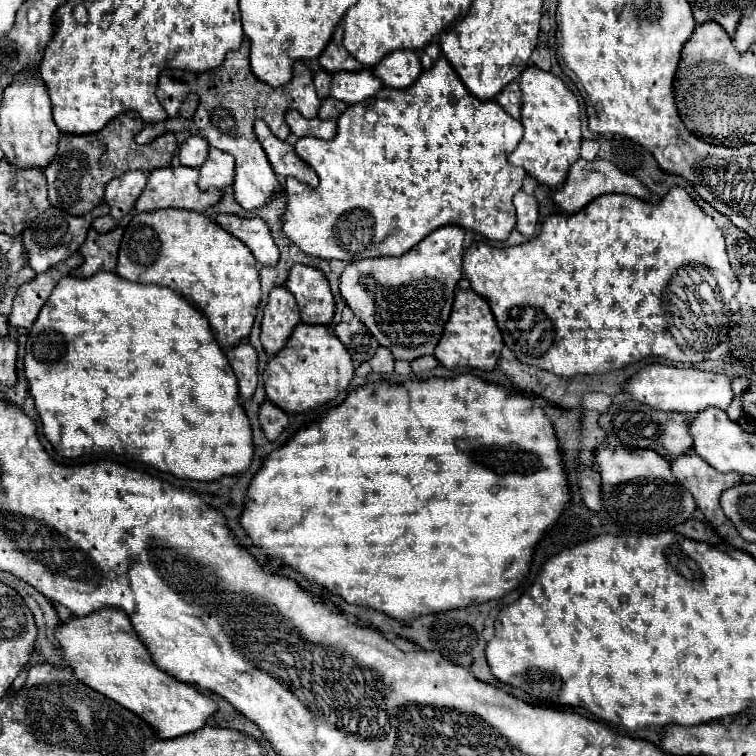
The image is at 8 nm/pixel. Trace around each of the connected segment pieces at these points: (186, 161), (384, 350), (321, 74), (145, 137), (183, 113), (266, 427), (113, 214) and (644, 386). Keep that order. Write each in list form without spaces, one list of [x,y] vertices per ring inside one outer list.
[[[192,135],[180,145],[178,161],[186,167],[200,167],[204,163],[204,159],[208,157],[208,149],[210,149],[210,145],[204,143],[204,137]]]
[[[378,347],[374,357],[370,359],[374,373],[394,373],[394,357],[388,347]]]
[[[320,69],[314,73],[314,87],[316,87],[316,93],[320,99],[326,99],[328,97],[328,85],[330,85],[330,73]]]
[[[146,123],[146,125],[144,125],[144,129],[142,129],[138,135],[134,135],[134,139],[136,139],[136,143],[150,143],[150,141],[152,141],[156,135],[158,135],[156,125]]]
[[[191,93],[188,97],[182,102],[178,117],[184,117],[191,119],[194,115],[199,103],[199,98],[196,94]]]
[[[264,401],[260,405],[260,413],[258,413],[258,421],[262,431],[266,433],[266,437],[270,441],[276,441],[278,435],[282,433],[282,429],[288,425],[288,413],[282,411],[280,407],[276,407],[270,401]]]
[[[128,171],[120,177],[114,177],[106,185],[106,193],[104,193],[104,199],[110,207],[110,213],[104,217],[96,217],[92,221],[92,227],[96,227],[98,233],[112,231],[118,225],[118,221],[126,213],[130,213],[136,197],[140,197],[144,185],[146,185],[146,173],[144,171]]]
[[[648,363],[640,371],[636,371],[626,383],[624,393],[632,399],[650,405],[652,409],[660,411],[678,411],[678,413],[698,413],[706,407],[728,409],[732,401],[730,379],[720,373],[700,371],[692,367],[678,367],[678,365],[664,365],[664,363]]]

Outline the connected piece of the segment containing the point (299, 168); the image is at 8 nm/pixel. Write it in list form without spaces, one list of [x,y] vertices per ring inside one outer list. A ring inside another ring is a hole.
[[[256,119],[254,133],[256,133],[262,149],[266,151],[268,161],[270,161],[274,173],[278,173],[282,177],[296,177],[298,181],[302,181],[302,183],[306,183],[310,187],[318,185],[316,171],[306,161],[302,161],[296,155],[292,143],[280,141],[278,137],[274,137],[270,127],[262,119]]]

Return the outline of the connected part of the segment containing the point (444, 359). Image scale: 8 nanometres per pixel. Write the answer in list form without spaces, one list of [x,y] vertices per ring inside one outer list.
[[[462,277],[456,287],[456,297],[454,297],[454,307],[452,307],[450,319],[444,327],[444,333],[434,351],[434,357],[448,369],[456,369],[456,367],[476,369],[478,367],[482,371],[492,371],[498,363],[502,345],[504,345],[502,333],[494,321],[488,301],[482,295],[478,295],[474,289],[470,289],[470,281],[466,277]]]

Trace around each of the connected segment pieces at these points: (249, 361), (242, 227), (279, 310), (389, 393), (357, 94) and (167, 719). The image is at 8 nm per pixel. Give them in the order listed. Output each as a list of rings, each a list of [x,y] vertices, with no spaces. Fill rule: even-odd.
[[[250,343],[234,345],[226,351],[226,357],[238,377],[238,389],[242,399],[250,399],[258,383],[258,355]]]
[[[222,213],[216,217],[216,223],[232,233],[236,239],[240,239],[256,257],[258,263],[262,265],[276,265],[278,261],[278,247],[272,241],[268,225],[260,221],[258,217],[254,219],[244,219],[232,213]]]
[[[274,287],[264,307],[260,335],[262,347],[268,355],[278,353],[286,345],[296,323],[300,323],[300,313],[294,295],[286,287]]]
[[[466,373],[452,379],[408,379],[400,385],[374,381],[352,389],[344,403],[332,407],[320,421],[298,429],[284,445],[276,447],[264,459],[262,467],[250,481],[240,525],[252,543],[268,557],[280,559],[284,565],[296,569],[308,581],[328,589],[332,595],[338,595],[344,601],[360,607],[376,609],[398,621],[406,621],[428,613],[500,599],[518,587],[530,569],[530,559],[536,543],[546,533],[546,529],[556,523],[568,499],[568,481],[562,467],[560,447],[552,423],[544,411],[540,407],[532,407],[530,399],[524,395],[510,393],[502,385],[488,383]],[[456,441],[466,441],[468,449],[456,449]]]
[[[370,69],[340,71],[340,73],[332,73],[330,95],[334,99],[340,99],[340,101],[352,105],[352,103],[360,103],[360,101],[376,95],[380,87],[382,87],[382,81],[378,77],[374,77]]]
[[[104,607],[86,617],[70,617],[56,627],[56,639],[62,649],[62,659],[74,669],[78,681],[140,715],[162,739],[200,729],[218,709],[216,703],[196,687],[180,683],[152,663],[146,647],[132,629],[130,619],[116,607]]]

